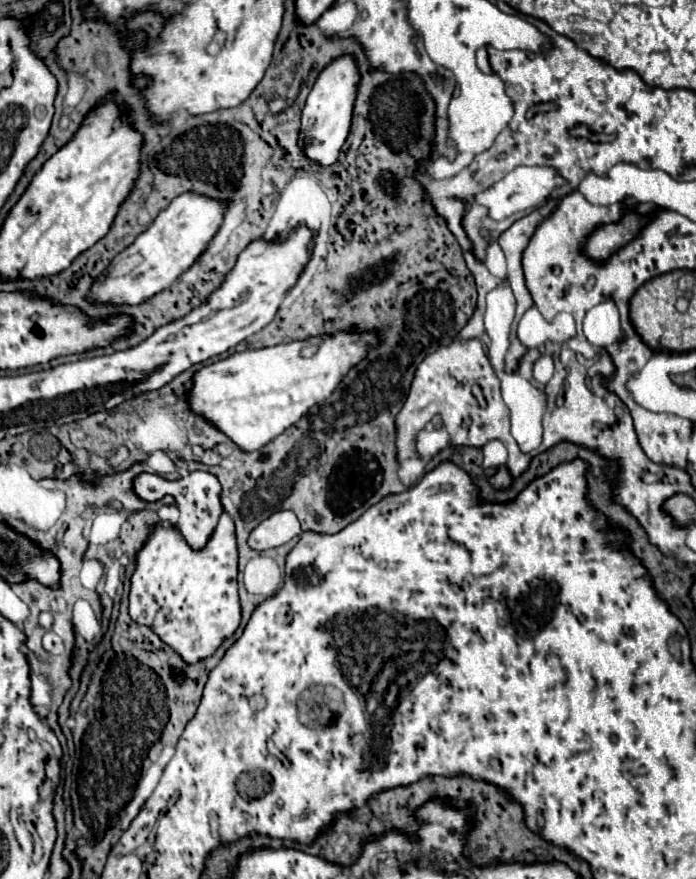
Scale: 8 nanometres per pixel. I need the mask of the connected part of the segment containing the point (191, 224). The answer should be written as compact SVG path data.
M195 191L175 197L169 207L157 215L153 225L125 251L121 251L109 269L95 281L91 289L93 301L107 301L111 305L139 305L155 293L171 287L209 247L229 207L231 203L207 199L207 195L199 195Z

